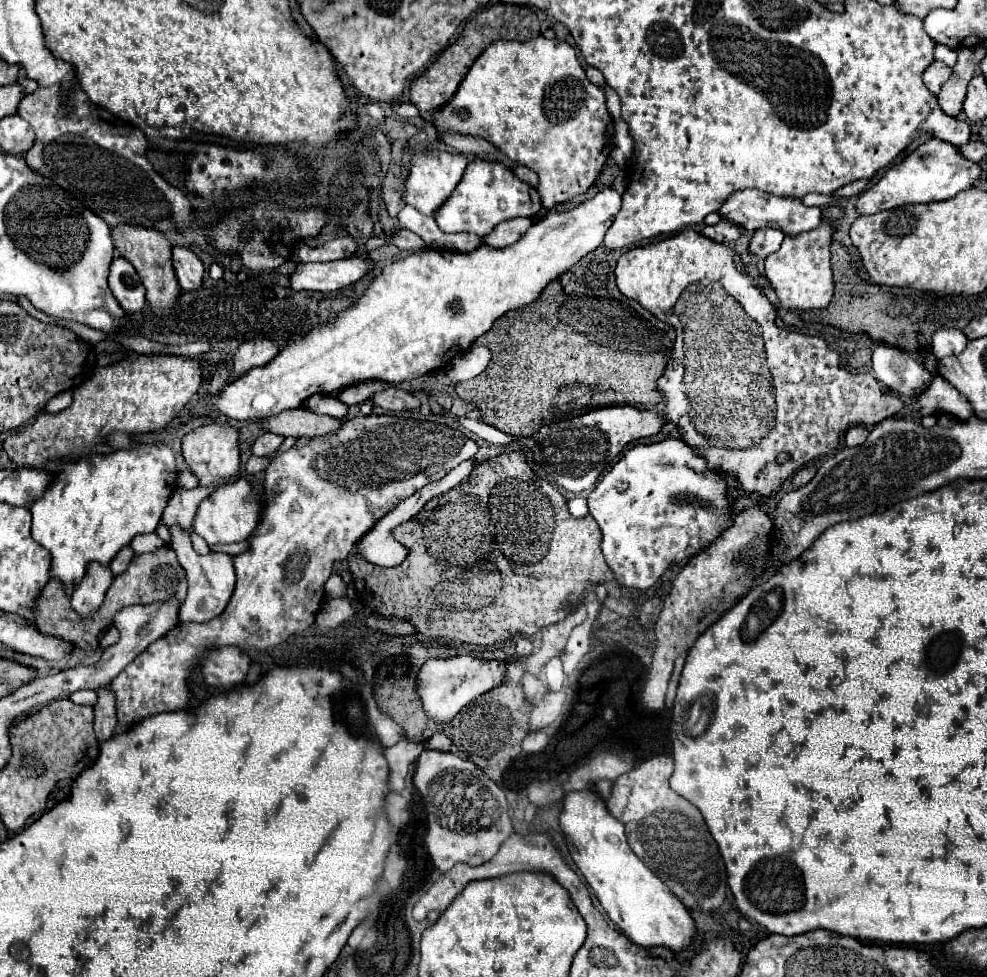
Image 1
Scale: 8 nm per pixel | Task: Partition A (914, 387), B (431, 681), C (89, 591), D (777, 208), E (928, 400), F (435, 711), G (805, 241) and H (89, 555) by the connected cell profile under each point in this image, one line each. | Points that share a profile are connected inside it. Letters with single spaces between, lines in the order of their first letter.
A
B F
C
D
E
G
H

